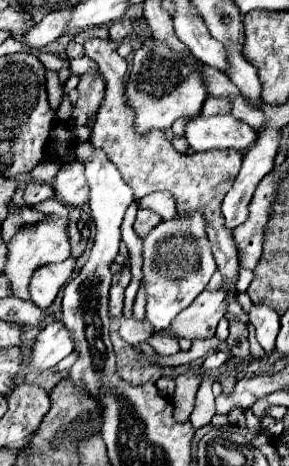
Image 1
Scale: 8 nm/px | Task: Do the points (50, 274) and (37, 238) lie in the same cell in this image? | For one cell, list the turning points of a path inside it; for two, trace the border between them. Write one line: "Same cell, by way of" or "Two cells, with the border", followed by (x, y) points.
Two cells, with the border (30, 300), (29, 285), (35, 271), (39, 267), (65, 261), (67, 257), (71, 256)

